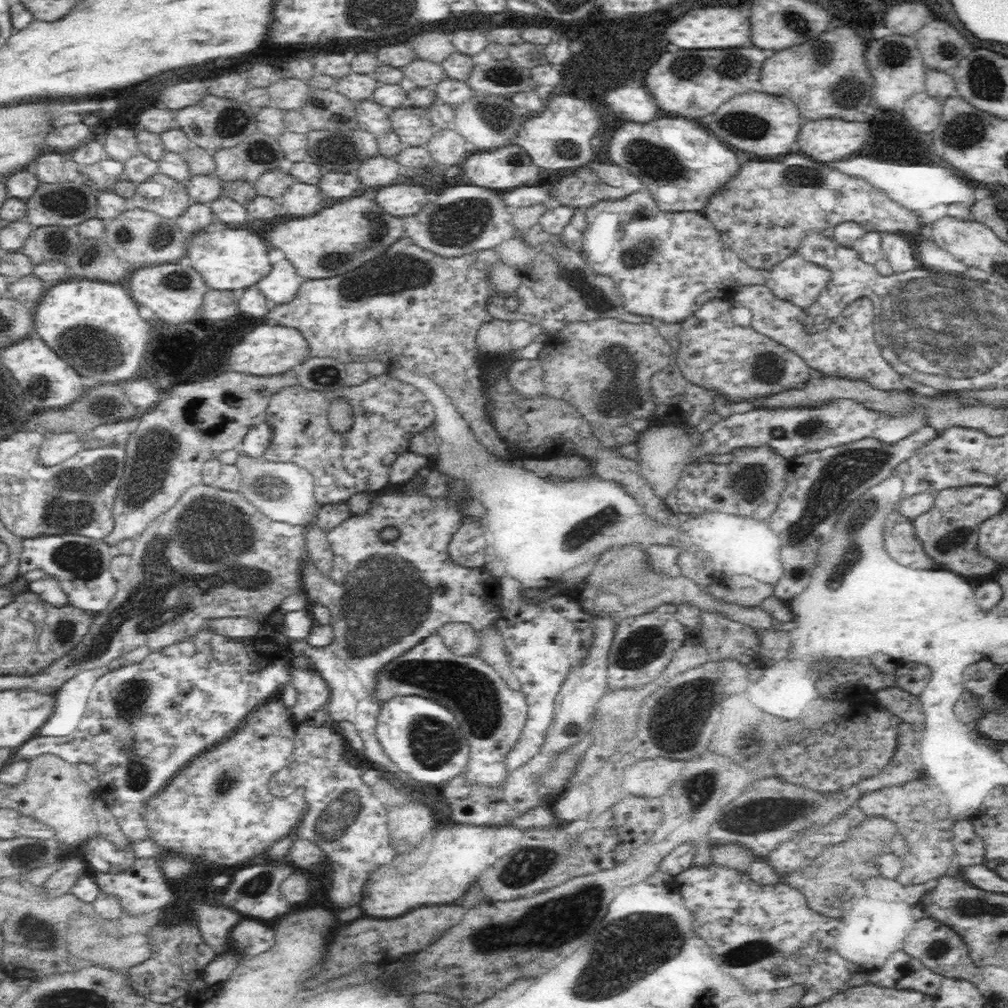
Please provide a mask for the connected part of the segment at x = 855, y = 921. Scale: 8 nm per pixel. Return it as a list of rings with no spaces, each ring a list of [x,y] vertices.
[[[858,899],[845,905],[849,906],[853,919],[845,918],[847,926],[844,926],[843,934],[836,944],[836,951],[841,959],[848,960],[850,966],[865,972],[872,968],[880,969],[886,964],[888,958],[896,952],[903,951],[904,940],[917,921],[913,917],[913,906],[908,903],[894,904],[892,901],[882,899],[877,901]]]

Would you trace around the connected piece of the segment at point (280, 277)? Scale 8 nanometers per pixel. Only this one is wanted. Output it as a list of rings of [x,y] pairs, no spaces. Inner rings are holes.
[[[286,258],[275,262],[268,278],[257,287],[272,305],[292,302],[304,280],[299,276],[293,264]]]

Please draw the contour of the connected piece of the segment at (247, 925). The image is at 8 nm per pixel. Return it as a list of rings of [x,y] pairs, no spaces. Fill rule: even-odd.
[[[244,918],[242,924],[234,928],[232,939],[240,951],[251,957],[257,956],[276,946],[276,934],[268,926],[258,920]]]

